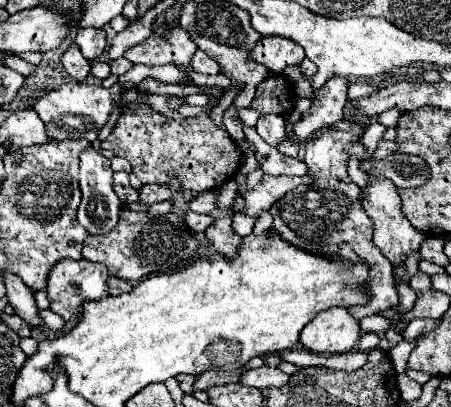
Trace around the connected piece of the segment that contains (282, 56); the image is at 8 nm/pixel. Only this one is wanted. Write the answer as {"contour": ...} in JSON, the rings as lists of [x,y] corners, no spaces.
{"contour":[[[263,36],[251,51],[250,58],[266,66],[269,72],[279,74],[287,66],[301,64],[301,60],[305,58],[305,52],[299,44],[290,39],[280,36]]]}

